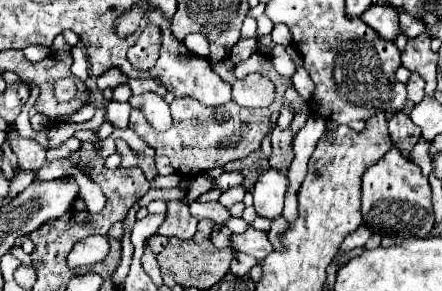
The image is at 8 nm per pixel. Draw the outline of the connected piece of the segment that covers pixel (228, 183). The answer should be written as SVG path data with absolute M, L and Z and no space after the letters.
M223 172L223 174L217 178L217 184L215 184L215 188L227 190L227 188L241 186L241 184L243 184L243 174L241 174L241 172Z

